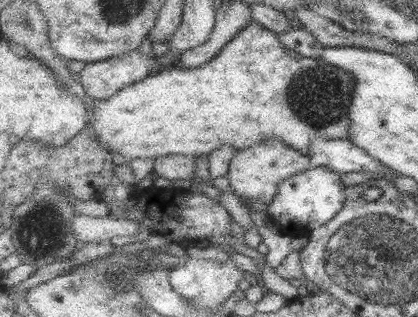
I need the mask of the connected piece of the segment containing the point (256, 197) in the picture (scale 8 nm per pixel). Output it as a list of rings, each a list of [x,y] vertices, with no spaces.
[[[266,138],[256,146],[240,149],[232,159],[225,184],[238,197],[244,197],[247,205],[254,211],[267,211],[274,198],[279,194],[279,187],[292,176],[306,172],[314,167],[310,156],[290,148],[278,138]]]

